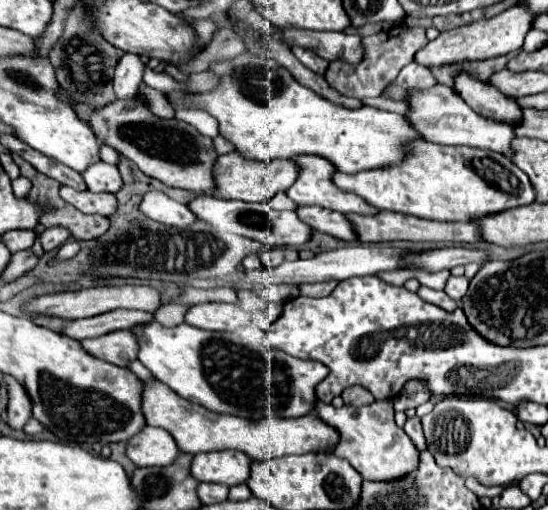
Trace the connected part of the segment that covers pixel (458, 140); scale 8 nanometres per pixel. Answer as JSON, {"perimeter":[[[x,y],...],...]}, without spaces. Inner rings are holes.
{"perimeter":[[[435,85],[431,89],[413,89],[413,93],[407,93],[405,103],[409,105],[407,119],[413,129],[417,129],[427,141],[441,143],[441,145],[469,145],[479,149],[489,149],[503,153],[505,157],[511,157],[511,139],[513,129],[509,129],[507,123],[487,119],[479,113],[475,113],[461,97],[447,85]]]}

